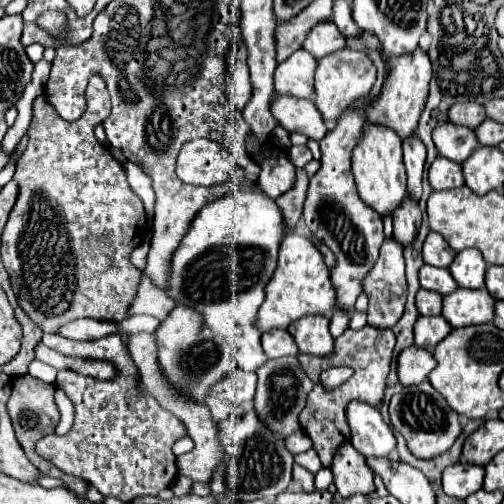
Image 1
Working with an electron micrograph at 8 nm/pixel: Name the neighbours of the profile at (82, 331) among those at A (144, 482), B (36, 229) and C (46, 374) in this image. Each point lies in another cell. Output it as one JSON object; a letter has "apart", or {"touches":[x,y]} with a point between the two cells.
{"A":{"touches":[87,339]},"B":{"touches":[92,318]},"C":"apart"}

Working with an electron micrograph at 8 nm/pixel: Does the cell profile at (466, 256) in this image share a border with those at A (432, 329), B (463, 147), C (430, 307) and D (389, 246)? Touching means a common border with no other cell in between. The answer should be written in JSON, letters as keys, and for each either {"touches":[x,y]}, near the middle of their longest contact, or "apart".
{"A":"apart","B":"apart","C":"apart","D":"apart"}

